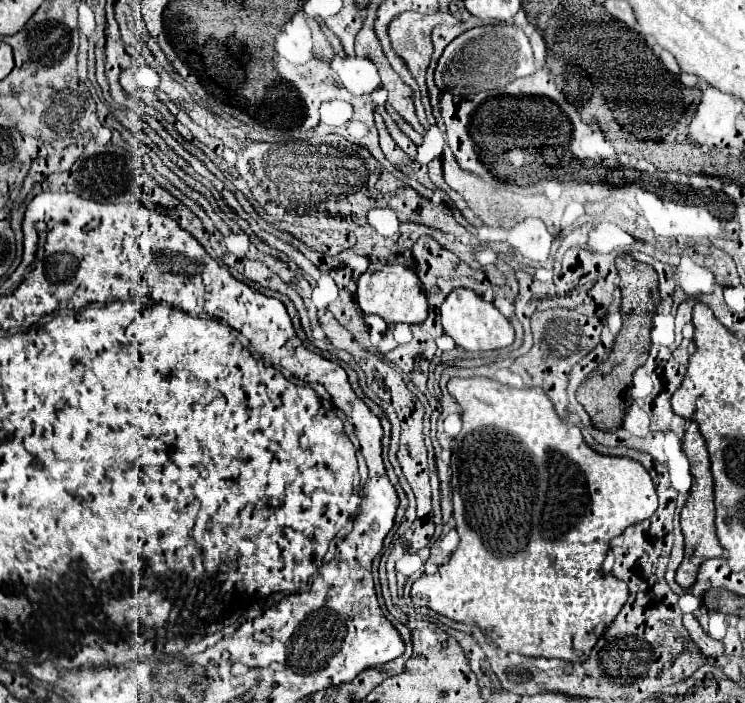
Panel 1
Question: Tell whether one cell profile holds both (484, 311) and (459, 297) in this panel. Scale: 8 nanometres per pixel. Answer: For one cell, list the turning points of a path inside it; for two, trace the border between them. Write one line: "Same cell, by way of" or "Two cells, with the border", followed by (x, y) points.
Same cell, by way of (473, 304)

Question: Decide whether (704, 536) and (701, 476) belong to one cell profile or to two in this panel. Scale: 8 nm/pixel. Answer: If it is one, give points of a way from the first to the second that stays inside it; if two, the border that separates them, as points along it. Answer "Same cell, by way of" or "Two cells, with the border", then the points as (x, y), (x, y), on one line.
Same cell, by way of (705, 507)

